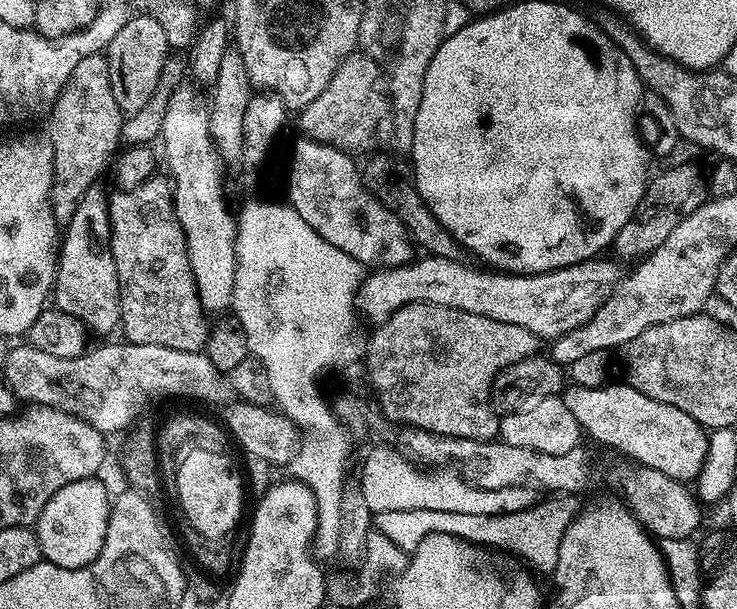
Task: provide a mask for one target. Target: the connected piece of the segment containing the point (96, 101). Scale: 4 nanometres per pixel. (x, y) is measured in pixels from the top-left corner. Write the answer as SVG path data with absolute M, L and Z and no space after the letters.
M97 54L82 58L74 66L74 74L61 90L56 105L50 113L52 120L52 189L50 202L57 225L66 226L74 218L80 199L92 188L100 171L109 167L122 144L126 116L118 102L114 102L114 90L110 90L107 55Z

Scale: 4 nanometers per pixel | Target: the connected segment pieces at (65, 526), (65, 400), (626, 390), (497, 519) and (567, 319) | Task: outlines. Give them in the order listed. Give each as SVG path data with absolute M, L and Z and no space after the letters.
M100 478L79 480L70 482L70 486L62 486L62 490L58 490L58 494L46 502L34 525L41 557L47 563L62 566L66 570L91 566L102 550L102 542L106 542L109 511L110 495Z
M27 342L20 343L17 348L9 347L2 361L2 379L16 393L17 401L29 402L31 405L41 404L47 408L68 412L94 426L94 430L105 434L120 432L125 427L124 432L136 420L135 416L159 396L189 396L190 399L201 400L204 404L221 406L227 405L234 396L232 385L228 383L225 373L216 369L214 362L210 362L210 358L203 351L187 352L153 344L119 342L120 344L100 344L97 348L89 347L81 356L74 358L54 358Z
M609 382L601 388L572 386L563 393L566 406L578 418L581 433L616 452L633 456L637 465L653 468L681 482L695 481L706 459L709 433L705 428L694 422L686 410L646 398L646 394L638 394L626 382L616 383Z
M575 493L554 494L539 499L530 508L523 508L520 511L503 512L501 515L486 514L453 514L438 510L396 510L380 513L373 517L375 529L384 535L400 550L413 552L426 537L434 533L446 533L467 540L473 546L492 546L502 550L508 550L518 554L522 558L530 560L531 564L545 576L551 575L555 571L558 562L558 547L565 536L565 530L576 519L577 514L582 509L581 497Z
M427 254L413 259L411 264L403 264L397 268L378 268L369 271L360 283L356 292L356 306L361 317L364 316L379 326L387 322L391 316L402 306L407 304L433 304L446 306L466 314L478 314L482 318L490 318L494 322L506 322L514 326L522 326L522 330L530 330L541 341L551 342L556 337L582 326L590 320L592 315L605 304L616 285L622 279L621 265L615 259L593 258L583 260L580 264L571 264L553 272L540 272L537 276L523 274L505 274L499 270L485 270L483 267L471 268L460 260L451 260L441 256Z

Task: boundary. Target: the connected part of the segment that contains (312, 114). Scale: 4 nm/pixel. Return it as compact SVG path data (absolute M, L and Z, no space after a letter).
M353 50L339 66L336 73L330 78L330 82L322 94L318 94L305 108L299 109L300 128L305 137L310 140L317 140L323 144L329 144L340 148L349 154L355 153L355 148L360 148L376 132L376 119L380 116L380 92L376 89L376 83L382 80L380 67L365 56L359 50Z

